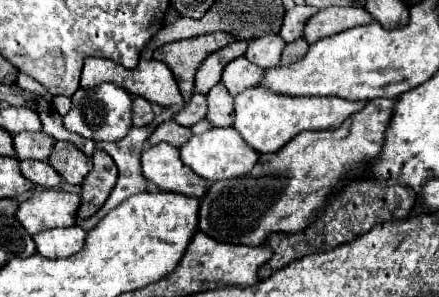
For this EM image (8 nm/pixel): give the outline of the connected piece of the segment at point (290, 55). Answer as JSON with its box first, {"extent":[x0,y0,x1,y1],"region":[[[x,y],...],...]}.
{"extent":[282,38,308,66],"region":[[[302,38],[302,40],[296,40],[296,42],[290,42],[286,48],[284,48],[284,52],[282,52],[282,66],[290,66],[290,64],[294,64],[294,62],[298,62],[298,60],[302,60],[304,56],[306,56],[306,52],[308,52],[308,42]]]}

